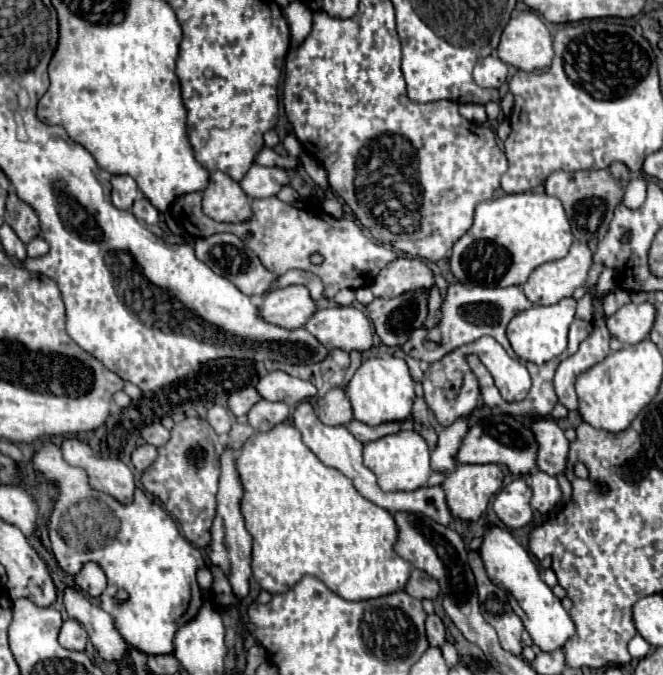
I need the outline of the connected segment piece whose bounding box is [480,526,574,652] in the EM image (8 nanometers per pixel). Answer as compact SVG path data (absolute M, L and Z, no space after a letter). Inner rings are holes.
M492 526L490 530L484 532L480 556L484 560L490 580L496 586L502 586L506 592L510 592L516 598L516 602L520 604L520 608L526 612L528 624L524 624L524 628L532 636L534 644L542 652L554 652L554 650L562 648L564 642L574 634L574 622L568 616L568 612L562 608L560 600L552 594L552 590L540 578L540 570L534 564L534 560L530 558L530 554L524 550L524 546L520 546L508 530Z

